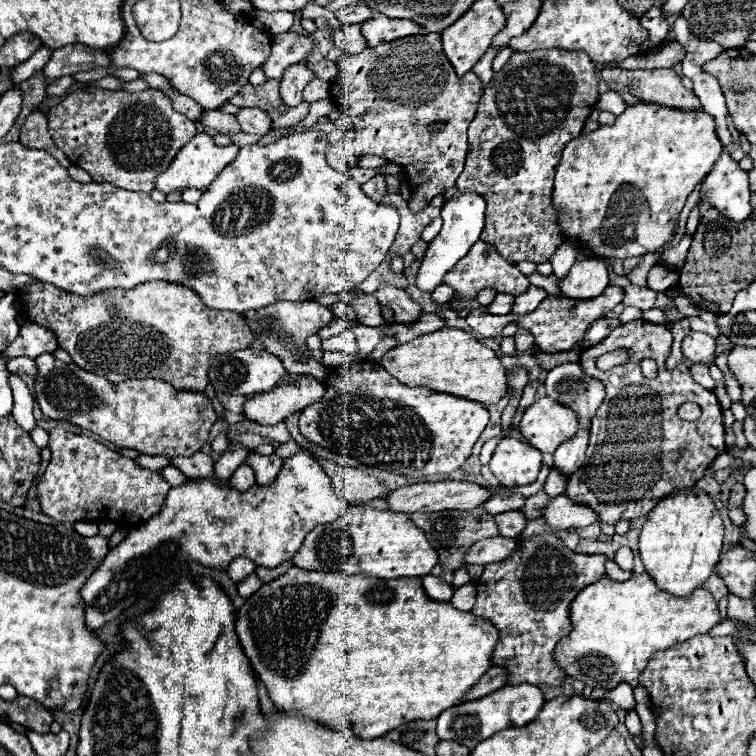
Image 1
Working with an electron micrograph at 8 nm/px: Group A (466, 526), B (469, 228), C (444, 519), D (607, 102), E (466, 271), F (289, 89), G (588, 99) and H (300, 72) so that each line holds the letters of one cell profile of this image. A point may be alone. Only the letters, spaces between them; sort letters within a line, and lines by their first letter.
A C
B
D
E
F H
G

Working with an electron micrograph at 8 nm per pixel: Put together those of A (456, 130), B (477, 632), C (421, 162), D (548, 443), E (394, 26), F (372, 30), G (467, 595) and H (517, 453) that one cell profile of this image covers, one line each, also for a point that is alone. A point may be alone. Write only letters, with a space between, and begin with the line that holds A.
A C
B
D
E F
G
H

